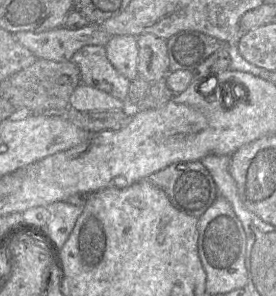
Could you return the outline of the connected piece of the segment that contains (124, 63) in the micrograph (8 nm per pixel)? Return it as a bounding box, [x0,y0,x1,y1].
[105,35,138,80]

